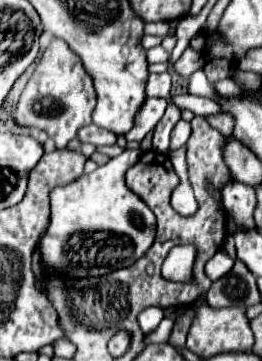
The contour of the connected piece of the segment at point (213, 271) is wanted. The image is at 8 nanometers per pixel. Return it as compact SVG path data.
M220 248L208 262L206 262L206 276L214 282L218 278L222 278L224 274L228 274L232 270L234 260L226 254L224 248Z

